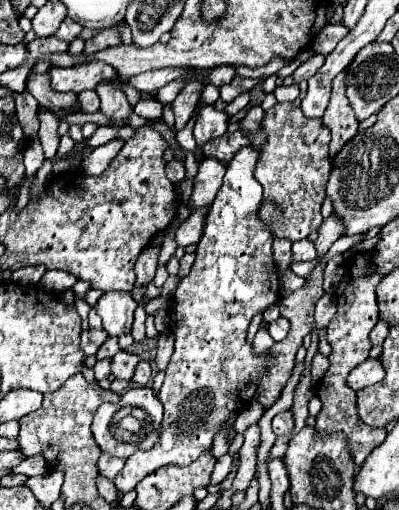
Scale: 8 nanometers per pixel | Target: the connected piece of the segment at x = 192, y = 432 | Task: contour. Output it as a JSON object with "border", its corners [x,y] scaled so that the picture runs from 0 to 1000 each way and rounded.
{"border":[[[637,206],[617,218],[617,229],[602,237],[602,257],[612,257],[612,265],[622,265],[627,284],[607,288],[571,320],[561,359],[526,406],[526,418],[516,429],[516,449],[511,449],[511,461],[491,488],[491,512],[486,512],[476,535],[451,551],[436,582],[431,582],[441,602],[426,614],[426,645],[441,661],[441,673],[436,673],[436,692],[416,720],[411,755],[396,767],[396,778],[411,794],[401,861],[376,884],[341,884],[316,900],[311,920],[286,939],[286,951],[306,967],[336,959],[346,943],[356,943],[366,931],[386,927],[391,920],[401,920],[411,912],[461,916],[461,912],[491,904],[511,884],[531,880],[536,853],[546,853],[551,845],[566,845],[571,857],[586,857],[591,841],[571,825],[581,814],[591,814],[617,794],[617,786],[637,782],[642,759],[667,731],[667,712],[672,712],[677,688],[642,696],[632,673],[617,669],[627,614],[647,614],[652,606],[687,594],[702,578],[697,527],[692,527],[687,504],[682,504],[682,461],[677,461],[672,445],[662,445],[662,437],[647,429],[657,367],[637,347],[637,331],[652,312],[652,288],[662,284],[657,233],[662,233],[662,214],[652,206]]]}

